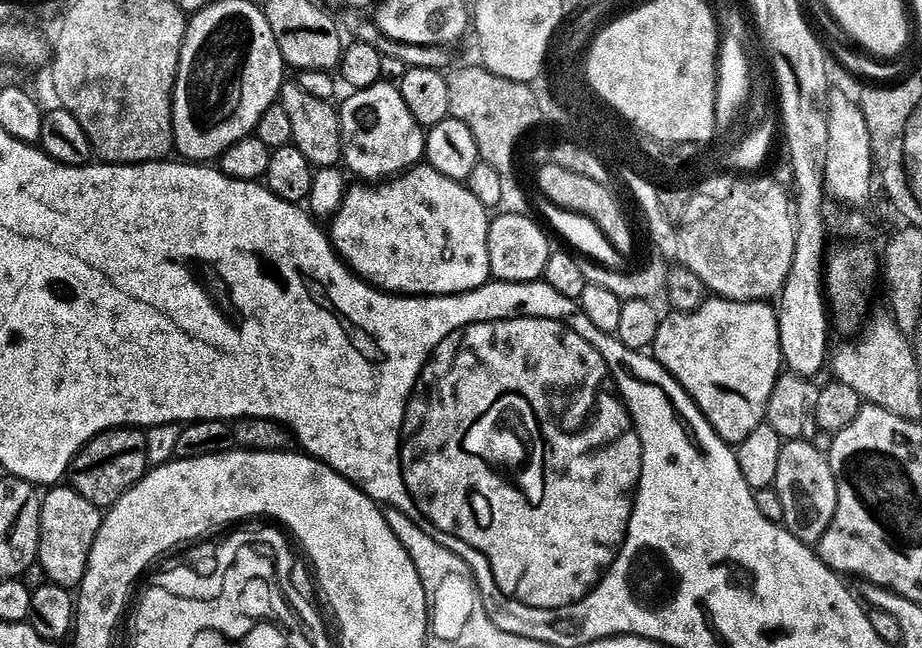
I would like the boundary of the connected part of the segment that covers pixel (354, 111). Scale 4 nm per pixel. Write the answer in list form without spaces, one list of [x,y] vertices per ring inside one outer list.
[[[381,82],[369,88],[361,88],[351,93],[353,96],[339,109],[340,129],[344,134],[343,163],[364,182],[387,182],[395,177],[403,176],[409,168],[416,167],[426,156],[426,132],[420,123],[410,114],[410,106],[406,104],[399,87],[395,83]]]

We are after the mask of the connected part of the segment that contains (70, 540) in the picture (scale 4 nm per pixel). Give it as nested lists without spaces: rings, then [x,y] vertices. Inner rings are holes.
[[[56,486],[45,491],[40,505],[40,559],[39,571],[44,571],[49,581],[59,588],[79,589],[90,562],[90,550],[104,516],[101,509],[93,506],[71,486]]]

